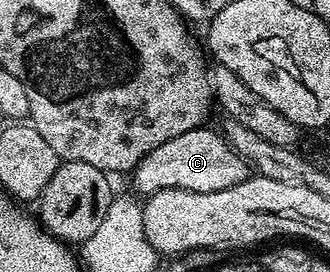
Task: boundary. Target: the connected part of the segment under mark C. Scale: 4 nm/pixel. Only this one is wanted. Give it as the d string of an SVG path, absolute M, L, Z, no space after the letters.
M201 127L194 131L186 131L186 135L178 135L178 139L170 139L170 143L162 143L150 155L146 155L134 170L137 194L151 195L158 189L185 189L186 191L226 191L250 176L250 165L235 152L223 136L221 138L209 127Z

